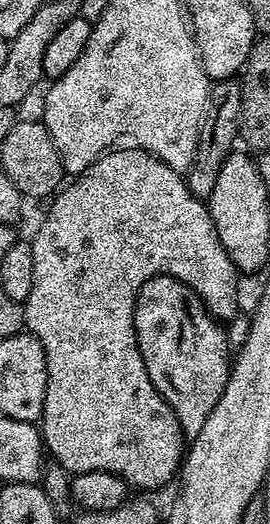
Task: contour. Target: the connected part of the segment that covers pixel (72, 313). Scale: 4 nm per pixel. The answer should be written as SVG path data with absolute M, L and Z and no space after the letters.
M128 147L125 151L111 150L107 155L94 161L80 175L75 176L63 189L56 192L54 198L47 204L48 212L36 231L36 236L30 239L34 253L34 286L30 288L30 297L24 302L24 326L27 334L38 337L42 349L46 353L46 405L38 424L44 445L49 456L52 455L68 470L69 476L82 473L114 473L122 477L129 488L140 493L152 493L159 487L177 478L186 454L186 440L180 431L178 421L170 409L170 405L154 389L150 377L146 373L146 365L142 361L142 353L138 349L136 330L134 329L134 305L138 297L138 289L150 281L155 275L172 275L175 279L189 284L193 291L207 305L220 321L228 321L238 313L238 272L230 261L226 249L222 249L222 241L218 241L218 229L214 229L214 221L208 212L205 200L194 197L190 193L185 176L181 172L170 169L158 156L143 151L140 147Z

